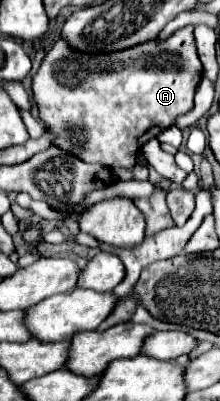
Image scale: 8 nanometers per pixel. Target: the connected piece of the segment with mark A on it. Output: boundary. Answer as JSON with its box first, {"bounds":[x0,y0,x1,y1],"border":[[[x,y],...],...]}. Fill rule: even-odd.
{"bounds":[31,25,203,167],"border":[[[187,25],[183,29],[177,29],[173,35],[169,35],[167,39],[163,41],[145,41],[145,43],[139,43],[135,47],[129,47],[129,49],[123,49],[123,51],[115,51],[115,53],[83,53],[83,51],[75,51],[69,47],[69,43],[61,37],[57,39],[57,43],[51,47],[51,51],[45,55],[45,59],[41,61],[41,67],[37,69],[37,73],[33,75],[33,83],[31,83],[31,93],[33,93],[33,103],[37,105],[39,109],[39,119],[45,123],[45,127],[55,135],[55,139],[51,141],[55,147],[63,149],[65,153],[71,153],[75,155],[77,159],[85,161],[85,163],[99,163],[99,165],[105,165],[105,167],[131,167],[135,165],[135,153],[143,147],[143,135],[149,131],[149,135],[157,137],[163,129],[171,127],[173,121],[191,111],[193,109],[193,95],[195,95],[195,89],[199,85],[203,77],[203,65],[199,61],[199,55],[197,55],[197,47],[195,47],[195,37],[193,37],[193,25]],[[81,71],[93,71],[89,75],[81,75]]]}

